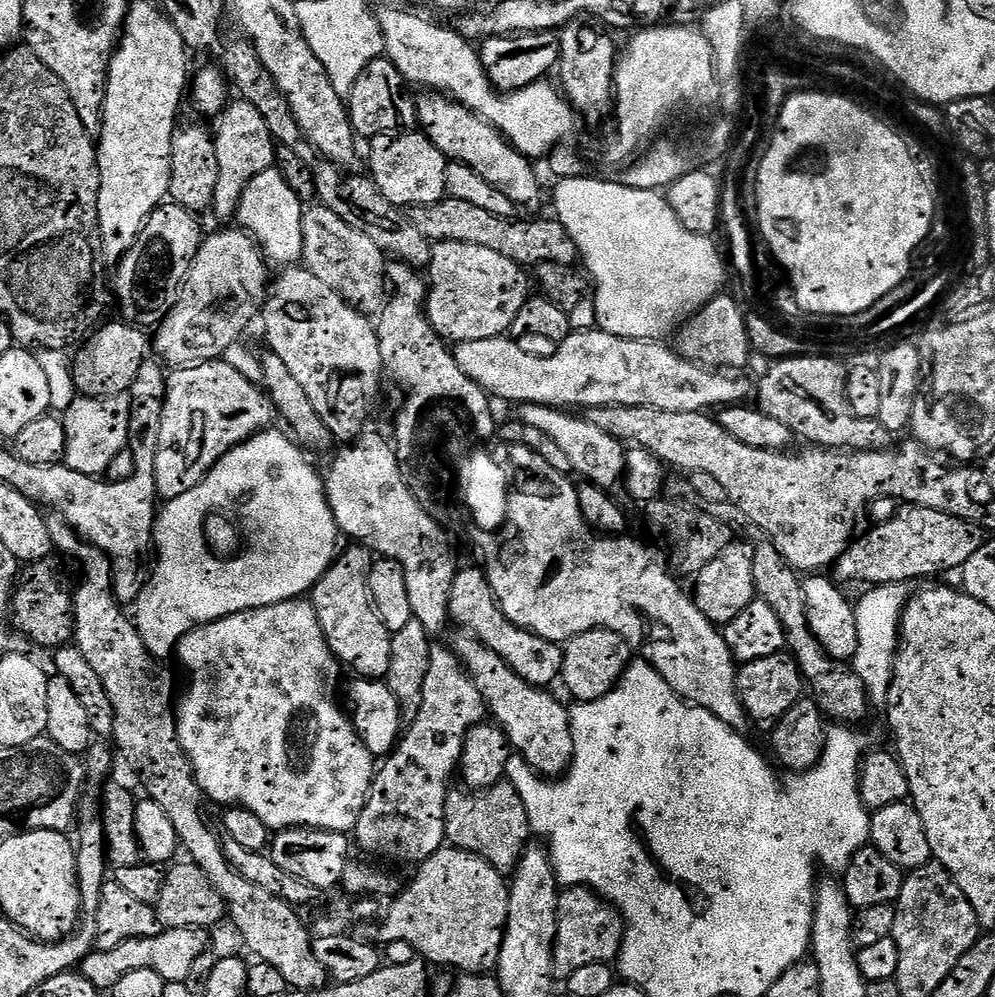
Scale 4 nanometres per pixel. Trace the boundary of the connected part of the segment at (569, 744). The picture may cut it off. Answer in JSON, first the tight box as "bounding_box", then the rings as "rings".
{"bounding_box":[454,634,574,778],"rings":[[[460,634],[454,645],[456,657],[467,672],[468,677],[478,686],[478,694],[482,694],[484,705],[488,707],[491,719],[499,724],[500,729],[508,736],[513,749],[523,756],[524,761],[545,778],[559,778],[572,766],[572,755],[574,754],[574,738],[572,737],[572,718],[569,709],[563,708],[554,697],[551,691],[535,688],[530,682],[526,682],[513,670],[506,661],[494,650],[490,650],[482,641],[471,634]]]}

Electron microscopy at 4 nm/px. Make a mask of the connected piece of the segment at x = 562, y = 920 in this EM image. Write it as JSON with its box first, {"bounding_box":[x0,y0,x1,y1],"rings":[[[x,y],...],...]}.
{"bounding_box":[552,886,624,978],"rings":[[[583,886],[561,891],[556,911],[556,942],[552,945],[552,970],[557,977],[566,978],[582,966],[615,961],[623,941],[624,920],[603,896]]]}

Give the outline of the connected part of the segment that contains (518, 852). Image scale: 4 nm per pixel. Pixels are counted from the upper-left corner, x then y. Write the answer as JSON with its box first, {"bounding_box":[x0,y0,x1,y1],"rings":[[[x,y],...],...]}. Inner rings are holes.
{"bounding_box":[445,782,534,873],"rings":[[[501,782],[490,788],[456,791],[449,791],[446,800],[445,841],[451,847],[478,854],[499,872],[515,873],[524,852],[530,847],[528,839],[534,836],[518,790],[510,783]]]}

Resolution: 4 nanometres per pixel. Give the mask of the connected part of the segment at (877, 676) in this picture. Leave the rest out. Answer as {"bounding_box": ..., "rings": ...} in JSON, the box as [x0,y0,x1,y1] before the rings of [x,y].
{"bounding_box":[850,584,910,705],"rings":[[[882,584],[867,589],[868,593],[859,601],[855,601],[856,621],[858,622],[858,650],[850,661],[850,667],[860,681],[864,683],[864,691],[873,705],[887,705],[888,691],[892,681],[892,667],[896,661],[896,649],[900,639],[900,618],[904,615],[904,605],[910,599],[904,584]]]}

